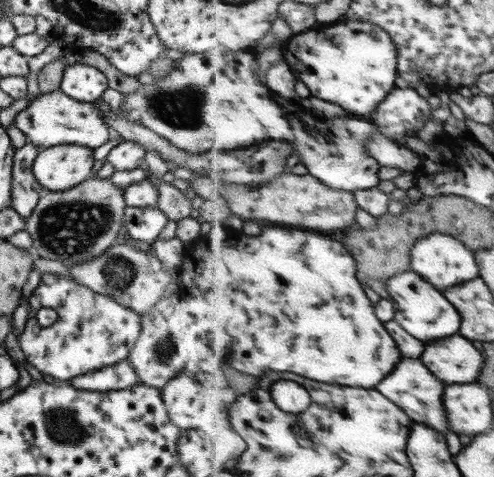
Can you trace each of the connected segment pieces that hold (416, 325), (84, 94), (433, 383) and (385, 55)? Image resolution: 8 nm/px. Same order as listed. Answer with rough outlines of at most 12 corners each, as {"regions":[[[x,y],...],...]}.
{"regions":[[[418,272],[389,281],[396,320],[424,342],[460,332],[460,310]],[[93,64],[68,65],[59,90],[94,103],[108,88]],[[406,358],[380,392],[416,422],[450,430],[446,384]],[[372,21],[285,41],[314,96],[368,116],[398,80]]]}

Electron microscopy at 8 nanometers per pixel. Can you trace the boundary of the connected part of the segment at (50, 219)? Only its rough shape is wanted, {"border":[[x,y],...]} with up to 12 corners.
{"border":[[110,178],[43,192],[24,226],[35,256],[72,267],[124,236]]}

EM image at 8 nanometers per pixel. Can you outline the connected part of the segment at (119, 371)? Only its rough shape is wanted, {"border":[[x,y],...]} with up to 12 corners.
{"border":[[128,360],[72,382],[78,390],[108,392],[134,388],[139,378]]}

